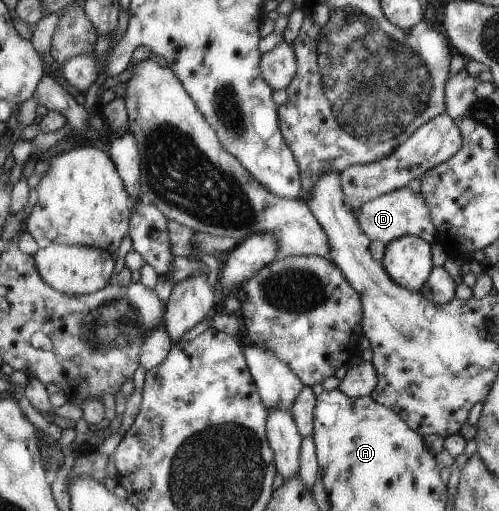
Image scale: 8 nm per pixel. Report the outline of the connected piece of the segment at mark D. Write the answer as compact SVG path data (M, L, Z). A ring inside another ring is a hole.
M401 186L373 198L369 202L362 203L355 213L356 223L360 227L360 231L363 231L371 242L377 240L385 245L389 241L404 235L414 235L427 240L427 243L435 242L436 233L427 202L423 199L420 192L414 193L407 186Z

